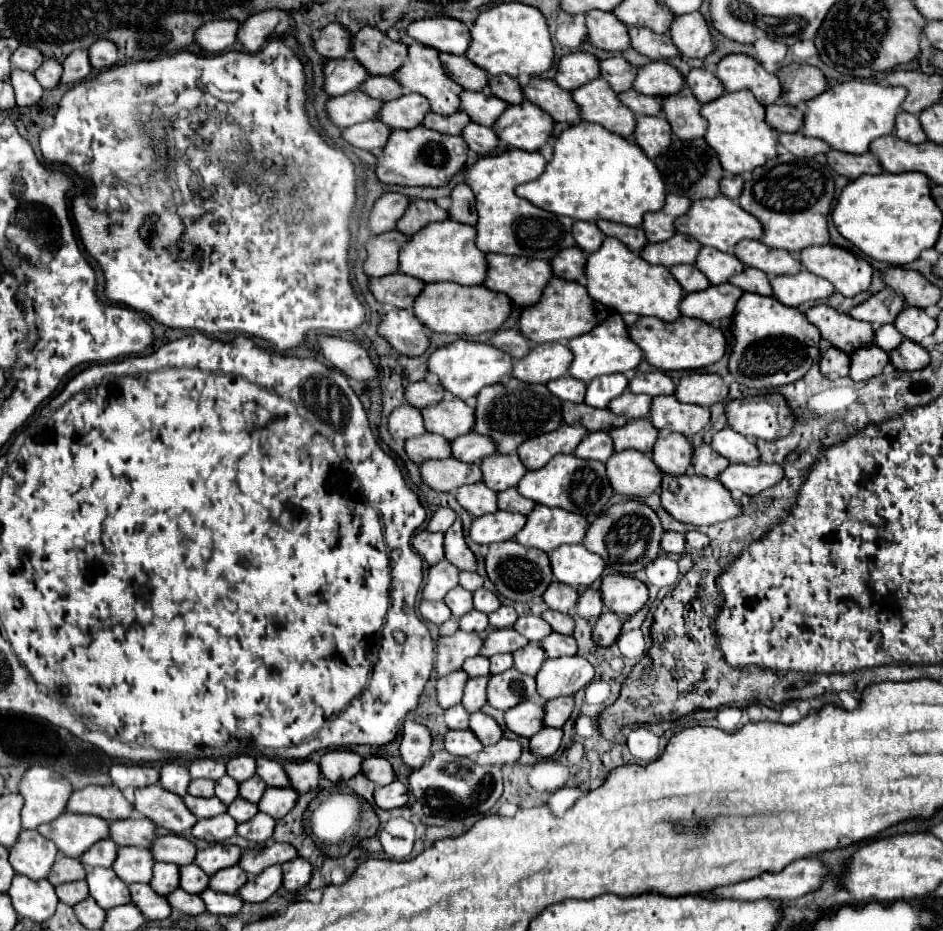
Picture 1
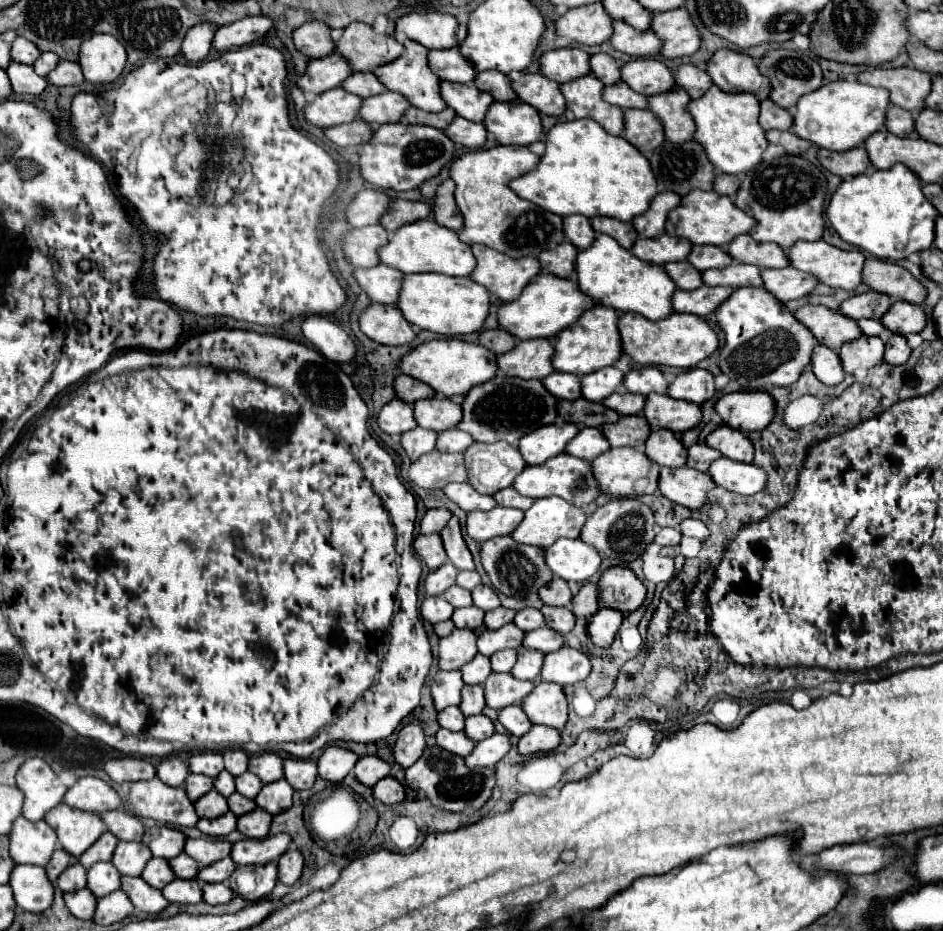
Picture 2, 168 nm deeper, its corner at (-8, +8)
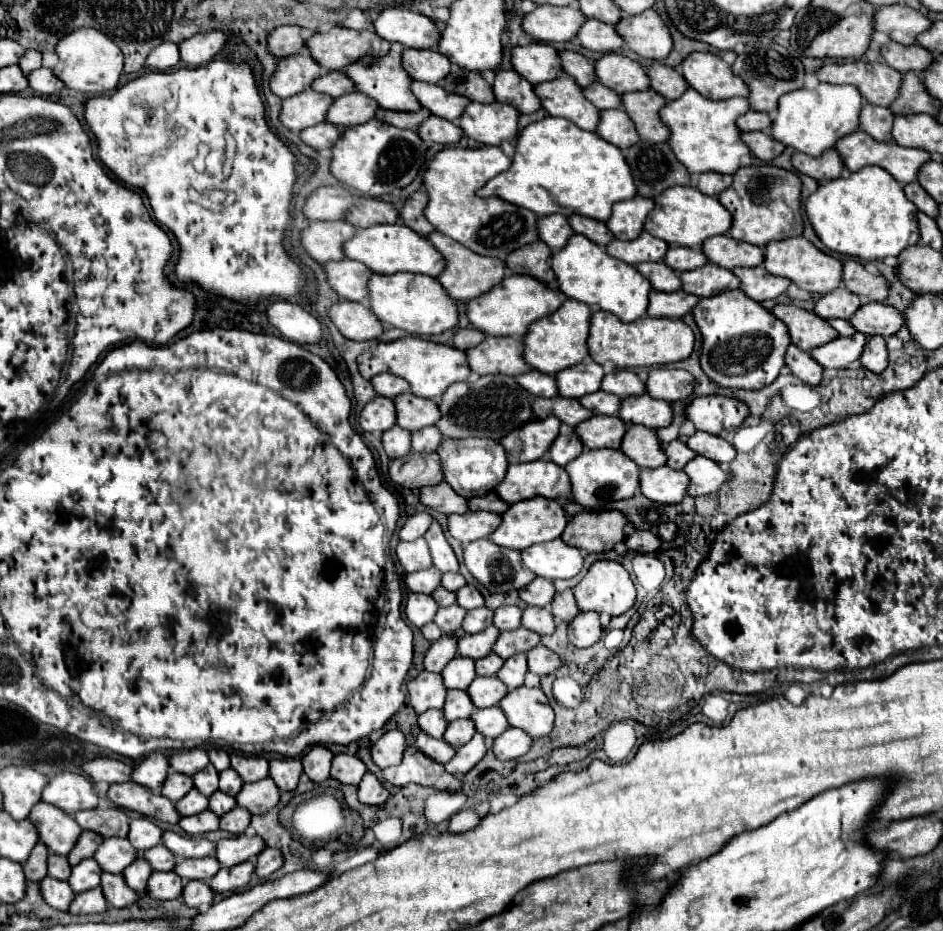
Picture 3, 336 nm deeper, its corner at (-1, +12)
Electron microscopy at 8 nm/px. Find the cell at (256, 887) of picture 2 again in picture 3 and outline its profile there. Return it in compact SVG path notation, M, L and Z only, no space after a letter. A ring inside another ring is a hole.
M241 862L237 866L231 866L231 868L221 868L209 882L211 890L215 894L223 894L223 892L235 892L235 890L241 890L249 884L249 878L253 874L255 866L253 862Z

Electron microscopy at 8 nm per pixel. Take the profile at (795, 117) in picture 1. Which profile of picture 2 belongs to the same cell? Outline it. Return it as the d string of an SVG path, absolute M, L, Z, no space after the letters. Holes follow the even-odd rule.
M770 98L762 102L760 126L764 130L774 130L774 128L776 130L792 130L792 124L794 124L794 116L786 108L774 104Z

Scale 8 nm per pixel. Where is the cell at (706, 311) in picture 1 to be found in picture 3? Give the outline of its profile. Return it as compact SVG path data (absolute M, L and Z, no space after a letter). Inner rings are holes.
M651 290L647 314L653 318L681 318L687 312L691 312L691 308L697 304L697 300L699 298L693 298L691 294L685 294L683 290L677 290L671 294Z

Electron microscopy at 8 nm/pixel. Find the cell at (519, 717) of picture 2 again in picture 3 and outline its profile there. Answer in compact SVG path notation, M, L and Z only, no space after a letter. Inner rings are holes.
M499 706L477 710L471 720L475 724L475 732L483 734L485 738L497 738L503 734L503 730L509 728L509 722L505 722L505 716L501 714Z

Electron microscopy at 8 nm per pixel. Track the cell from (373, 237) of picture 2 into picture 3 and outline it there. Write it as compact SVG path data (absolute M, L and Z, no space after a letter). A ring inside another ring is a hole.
M311 222L301 230L301 248L319 264L341 260L341 246L353 236L355 228L349 222Z

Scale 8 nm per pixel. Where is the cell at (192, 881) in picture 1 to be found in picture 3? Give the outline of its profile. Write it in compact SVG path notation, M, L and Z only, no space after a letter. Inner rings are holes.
M163 844L153 846L151 850L145 850L145 852L143 852L143 858L149 862L149 866L151 866L153 870L163 870L163 872L167 872L167 870L173 870L173 866L175 866L175 856L169 854L169 850L165 850Z

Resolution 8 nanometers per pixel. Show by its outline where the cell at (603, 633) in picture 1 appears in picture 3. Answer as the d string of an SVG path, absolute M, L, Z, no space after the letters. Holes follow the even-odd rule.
M579 612L571 622L569 622L569 642L577 648L589 648L601 638L601 624L599 624L599 614L589 614L589 612Z

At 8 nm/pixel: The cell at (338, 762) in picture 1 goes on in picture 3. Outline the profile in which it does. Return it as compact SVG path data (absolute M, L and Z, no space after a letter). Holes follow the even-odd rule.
M313 746L303 758L303 772L309 776L311 782L323 782L329 778L329 766L331 766L333 754L325 746Z

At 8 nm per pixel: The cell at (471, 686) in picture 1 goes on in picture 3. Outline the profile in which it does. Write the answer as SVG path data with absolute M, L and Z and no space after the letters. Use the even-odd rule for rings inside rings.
M461 690L447 692L445 706L443 706L443 714L445 714L447 722L459 720L459 718L469 718L471 710L473 710L473 702L467 692L461 692Z

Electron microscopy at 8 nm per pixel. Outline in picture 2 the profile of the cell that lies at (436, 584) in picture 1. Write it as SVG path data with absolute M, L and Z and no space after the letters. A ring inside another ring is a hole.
M452 562L442 564L438 570L430 572L426 576L426 594L436 596L436 594L444 594L444 590L448 590L454 582L456 582L456 574L458 570L452 566Z

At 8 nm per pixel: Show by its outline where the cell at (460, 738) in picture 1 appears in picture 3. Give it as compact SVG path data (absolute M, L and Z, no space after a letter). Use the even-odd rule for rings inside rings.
M419 734L417 740L415 740L415 746L417 746L427 758L431 758L431 760L435 760L435 762L439 762L439 764L447 764L447 762L453 758L453 754L455 754L455 750L453 750L451 746L447 746L445 740L429 738L427 734Z

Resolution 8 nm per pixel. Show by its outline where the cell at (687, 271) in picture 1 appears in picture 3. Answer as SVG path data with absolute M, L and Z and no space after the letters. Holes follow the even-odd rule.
M643 262L643 264L637 264L635 268L649 280L653 290L673 292L681 288L679 274L669 270L669 266L665 266L663 262Z

